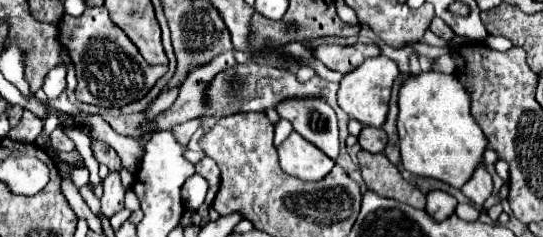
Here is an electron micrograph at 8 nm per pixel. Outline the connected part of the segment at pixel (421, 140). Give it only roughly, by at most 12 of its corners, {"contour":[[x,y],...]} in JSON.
{"contour":[[435,71],[399,87],[403,167],[461,187],[487,139]]}

